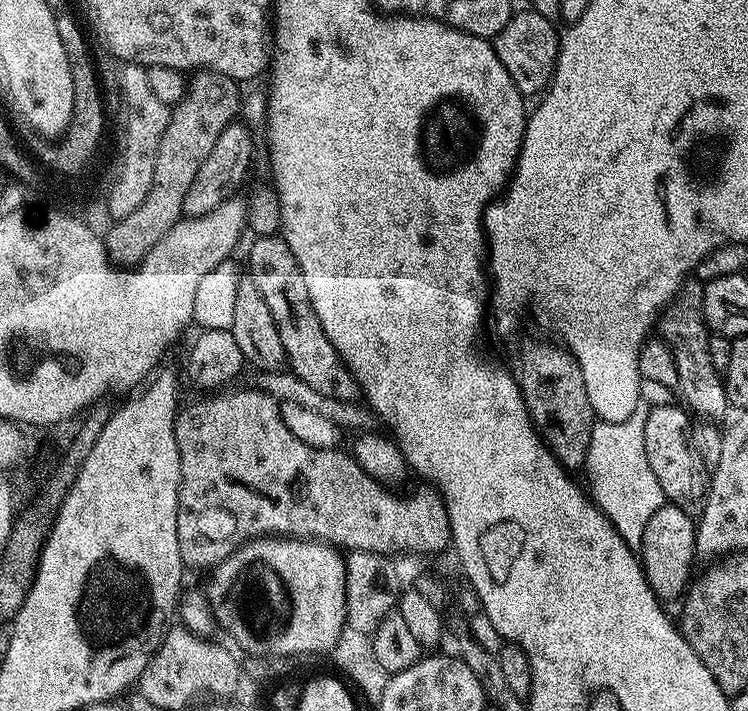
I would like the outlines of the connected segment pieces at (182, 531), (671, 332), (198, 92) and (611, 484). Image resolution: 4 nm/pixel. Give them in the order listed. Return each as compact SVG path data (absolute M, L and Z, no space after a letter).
M259 387L240 388L237 392L224 392L212 394L209 400L200 400L197 404L192 404L189 408L181 407L176 413L176 441L178 442L178 454L180 455L180 493L178 494L178 550L180 551L180 561L189 569L205 568L211 570L220 564L227 556L231 556L237 548L248 543L253 538L261 536L295 536L297 538L307 538L327 542L337 549L348 552L382 552L393 554L392 552L440 552L445 547L449 547L452 531L450 522L446 514L444 499L440 493L431 486L416 488L408 497L396 497L391 487L385 486L380 481L370 478L358 466L356 459L347 451L340 452L336 448L315 448L306 446L302 438L294 438L290 434L290 429L286 427L286 422L282 422L280 413L281 401L273 398L270 394L261 392Z
M689 278L684 281L676 299L661 311L658 317L658 332L674 354L683 403L697 417L700 415L705 421L720 422L720 419L730 412L730 405L726 398L723 375L710 358L712 336L708 322L704 319L704 284L699 279Z
M200 70L187 81L183 98L171 109L166 134L162 134L158 142L150 194L142 198L142 206L138 206L134 214L126 214L126 218L111 225L113 228L108 233L103 233L104 249L113 264L139 264L144 255L184 216L186 190L194 184L198 170L202 170L202 162L210 158L210 150L214 150L214 142L218 142L222 130L237 119L240 92L236 88L239 88L237 81L226 78L226 74L221 72Z
M641 406L626 418L626 422L597 420L590 434L590 446L583 471L588 472L587 491L592 501L610 518L614 530L633 550L639 549L642 534L650 518L664 504L664 491L650 470L650 458L646 458L646 418L648 408Z

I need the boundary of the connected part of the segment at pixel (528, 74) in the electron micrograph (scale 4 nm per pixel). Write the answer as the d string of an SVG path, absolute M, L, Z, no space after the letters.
M533 10L517 11L510 18L510 22L506 22L506 30L502 30L494 37L494 47L502 66L506 66L506 74L510 74L514 86L518 86L520 95L525 98L531 98L535 92L543 93L552 82L552 76L556 72L556 57L560 55L560 36L555 27L557 25L553 21L547 20Z

